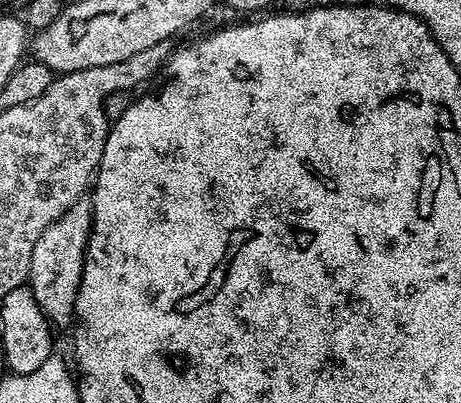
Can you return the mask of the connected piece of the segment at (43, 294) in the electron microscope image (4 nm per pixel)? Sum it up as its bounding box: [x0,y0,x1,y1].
[27,198,91,326]

